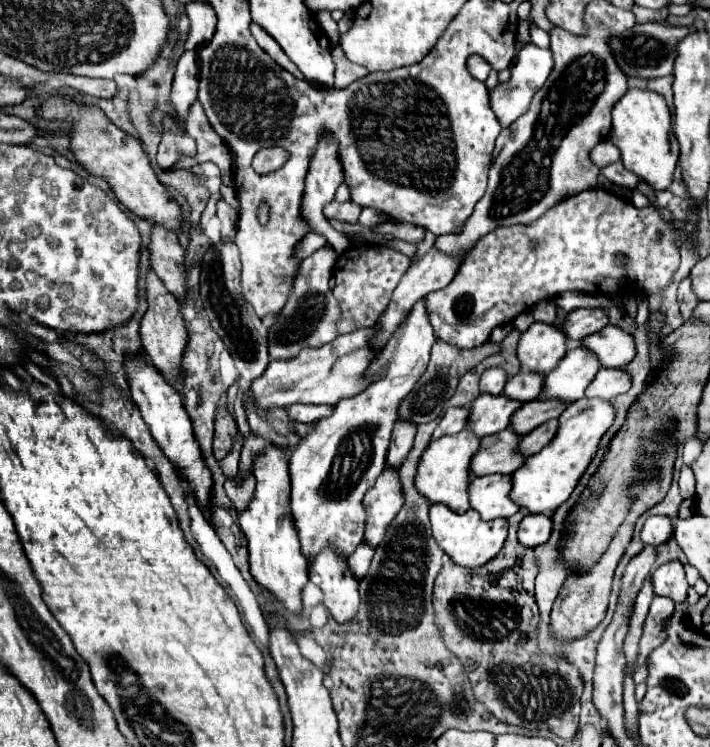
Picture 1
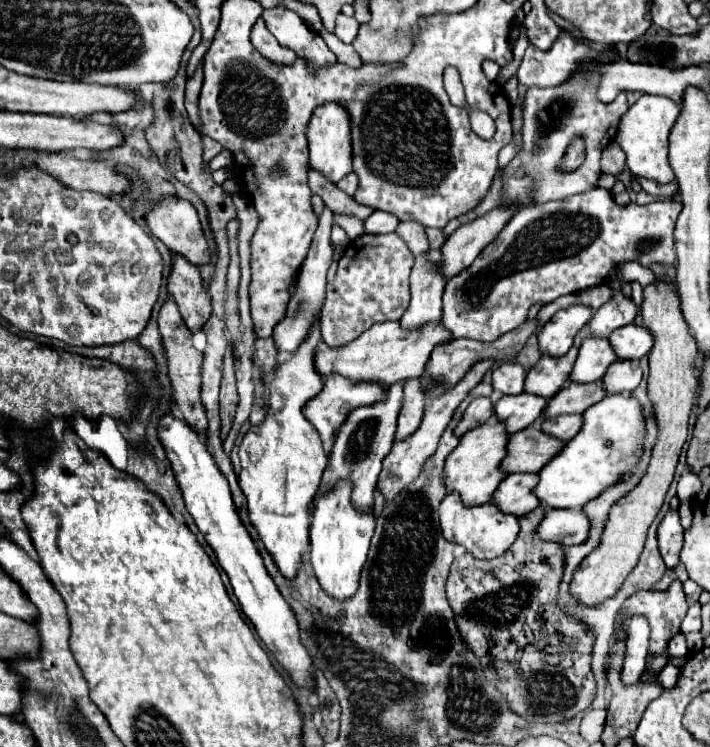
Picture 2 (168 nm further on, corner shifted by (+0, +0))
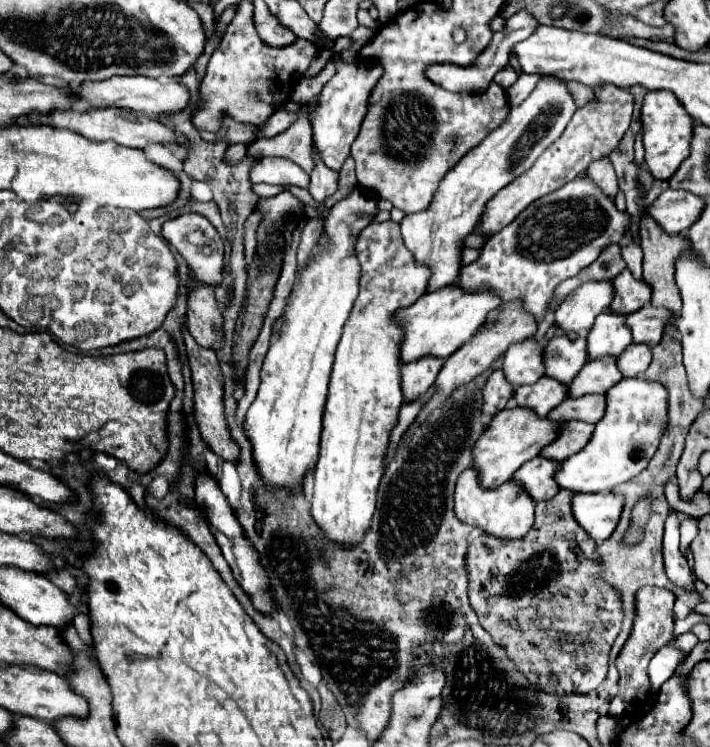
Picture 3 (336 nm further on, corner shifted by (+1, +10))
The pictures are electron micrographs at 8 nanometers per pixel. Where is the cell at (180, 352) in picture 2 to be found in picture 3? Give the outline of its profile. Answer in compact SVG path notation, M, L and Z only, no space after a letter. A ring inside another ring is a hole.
M181 327L183 333L183 341L185 341L185 349L187 349L187 357L189 357L189 367L191 367L191 377L193 377L193 413L195 413L195 421L199 425L201 437L203 441L213 449L215 455L219 455L225 461L235 463L237 455L239 455L239 447L231 441L229 431L227 431L227 423L225 423L225 413L223 413L223 383L221 383L221 369L219 369L219 361L215 357L213 349L205 349L201 347L191 333Z

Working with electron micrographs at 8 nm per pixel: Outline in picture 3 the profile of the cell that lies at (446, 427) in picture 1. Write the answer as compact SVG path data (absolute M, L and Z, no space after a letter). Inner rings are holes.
M497 369L491 373L491 377L487 379L485 387L483 387L483 409L481 413L485 417L489 415L495 415L497 411L501 411L507 401L511 399L511 393L513 393L513 387L505 381L503 373Z

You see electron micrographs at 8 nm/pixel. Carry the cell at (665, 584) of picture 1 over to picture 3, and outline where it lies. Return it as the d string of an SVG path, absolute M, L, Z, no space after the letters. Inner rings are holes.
M641 587L635 593L635 619L633 619L631 637L625 641L621 653L615 659L615 665L619 671L619 693L611 699L611 705L609 705L611 717L631 715L631 709L641 709L643 701L649 699L651 679L647 673L647 665L663 645L669 645L675 641L673 603L675 603L675 595L669 589Z

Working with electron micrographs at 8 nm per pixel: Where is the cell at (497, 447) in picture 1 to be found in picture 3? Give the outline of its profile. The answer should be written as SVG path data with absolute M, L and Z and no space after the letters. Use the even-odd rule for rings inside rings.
M569 421L563 423L563 427L557 431L555 441L551 441L547 447L541 449L541 457L551 461L563 461L569 455L583 449L583 445L589 441L595 425L581 423L581 421Z

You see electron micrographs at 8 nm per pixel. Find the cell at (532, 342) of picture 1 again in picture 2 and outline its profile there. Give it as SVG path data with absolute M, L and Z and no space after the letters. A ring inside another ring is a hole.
M572 305L558 311L538 333L540 351L544 355L564 355L574 345L574 337L588 325L594 311L586 305Z

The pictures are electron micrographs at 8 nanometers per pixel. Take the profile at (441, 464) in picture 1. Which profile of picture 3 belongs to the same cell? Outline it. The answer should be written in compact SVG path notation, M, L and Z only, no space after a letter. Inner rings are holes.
M503 409L499 411L489 425L483 429L479 439L475 441L475 447L471 449L471 469L479 473L479 483L485 489L495 489L503 485L505 481L511 479L511 475L529 459L537 457L539 451L549 445L555 439L557 429L561 423L549 421L549 419L539 419L531 409Z

